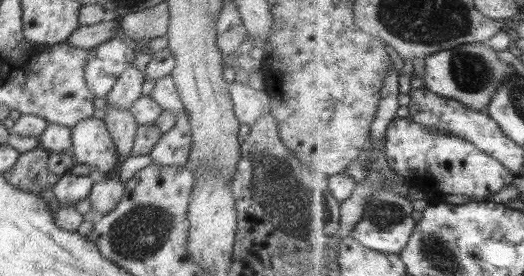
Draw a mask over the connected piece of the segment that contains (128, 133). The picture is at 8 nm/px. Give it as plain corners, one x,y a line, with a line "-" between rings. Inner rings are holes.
106,104
103,123
113,140
114,150
121,157
128,157
138,127
129,109
118,109

